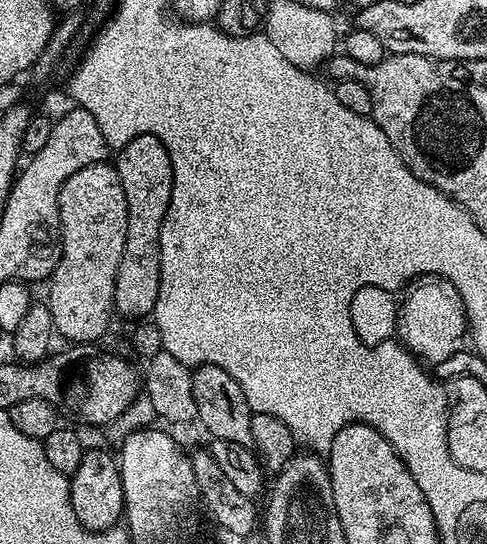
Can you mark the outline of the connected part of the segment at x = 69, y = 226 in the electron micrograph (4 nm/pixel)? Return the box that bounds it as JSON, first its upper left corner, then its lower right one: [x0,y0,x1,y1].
[46,162,128,344]

